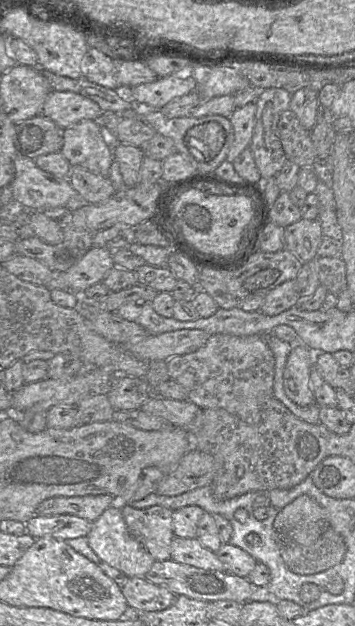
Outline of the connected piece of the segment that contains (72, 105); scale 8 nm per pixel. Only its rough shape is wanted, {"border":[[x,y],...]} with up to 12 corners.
{"border":[[51,91],[41,115],[65,129],[103,111],[74,92]]}

